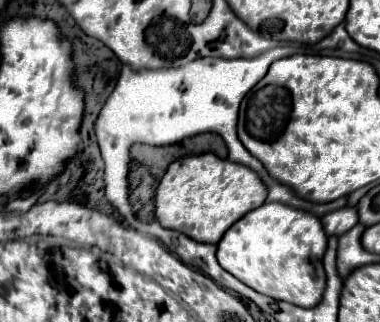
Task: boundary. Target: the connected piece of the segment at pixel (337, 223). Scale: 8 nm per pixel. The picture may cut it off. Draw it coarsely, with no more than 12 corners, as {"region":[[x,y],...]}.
{"region":[[343,207],[321,217],[327,235],[357,225],[357,209]]}

